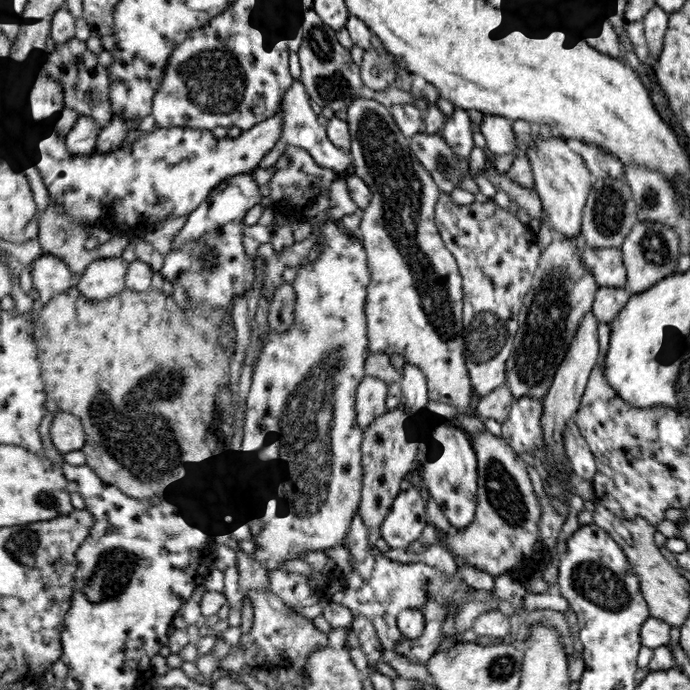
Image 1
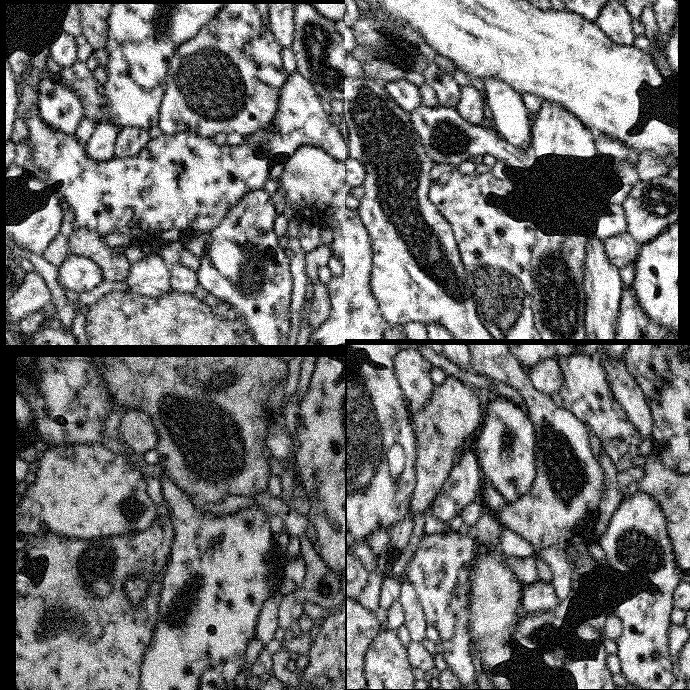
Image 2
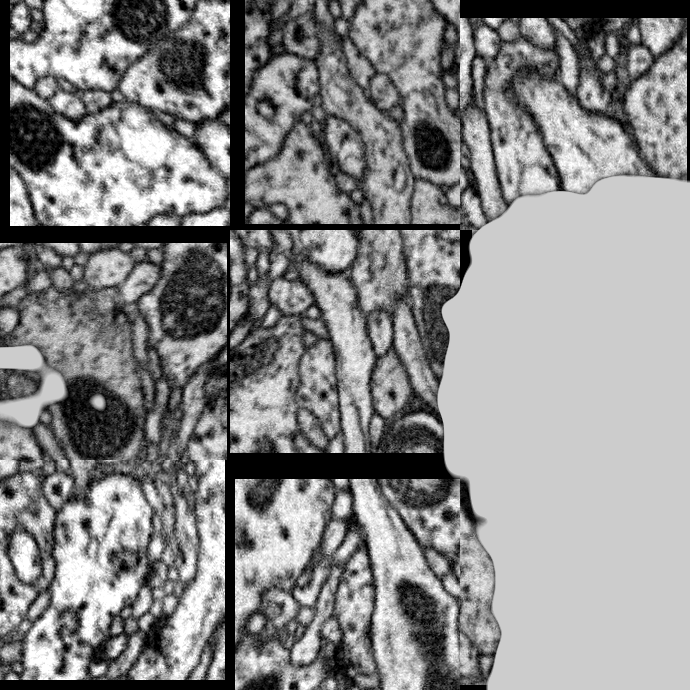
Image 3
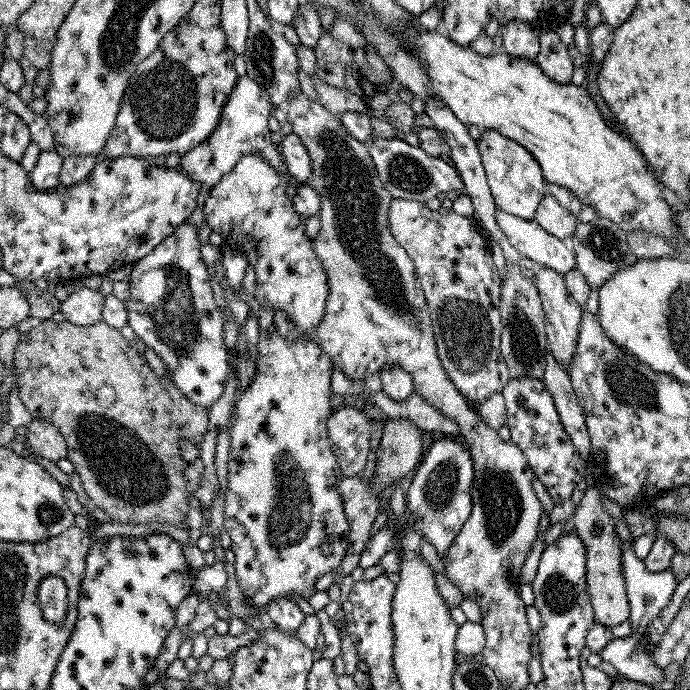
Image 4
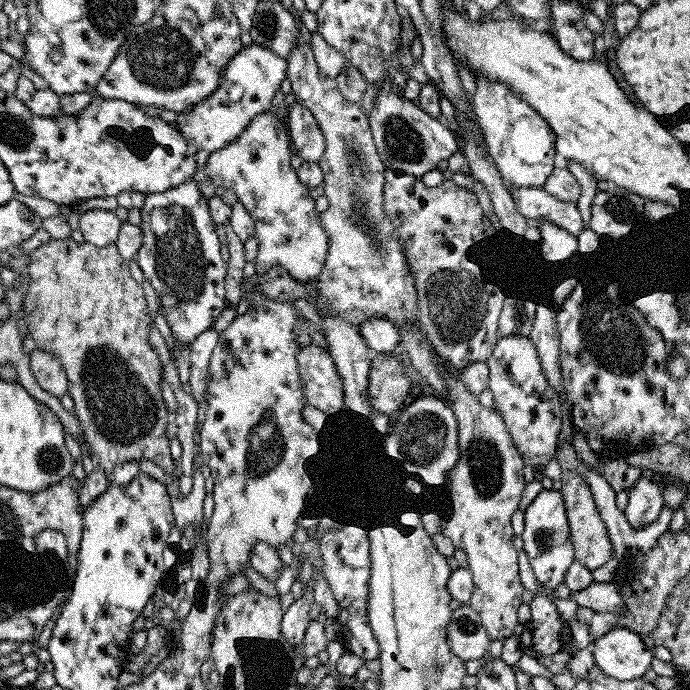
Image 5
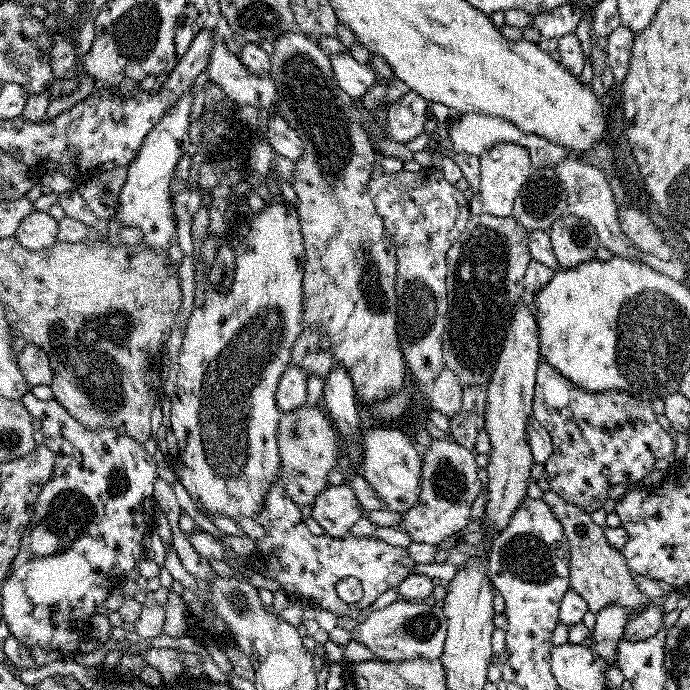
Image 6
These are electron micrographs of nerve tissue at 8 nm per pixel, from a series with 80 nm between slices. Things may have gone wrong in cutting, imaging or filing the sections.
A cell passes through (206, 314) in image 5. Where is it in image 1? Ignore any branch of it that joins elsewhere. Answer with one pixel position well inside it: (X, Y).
(205, 254)

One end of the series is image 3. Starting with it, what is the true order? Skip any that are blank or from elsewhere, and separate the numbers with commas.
3, 5, 4, 2, 1, 6

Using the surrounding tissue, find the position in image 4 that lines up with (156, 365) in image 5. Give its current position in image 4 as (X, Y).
(163, 439)

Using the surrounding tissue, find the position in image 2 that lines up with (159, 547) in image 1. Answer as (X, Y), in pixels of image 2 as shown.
(234, 555)

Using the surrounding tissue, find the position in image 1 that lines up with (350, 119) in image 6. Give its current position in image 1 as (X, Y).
(416, 161)

